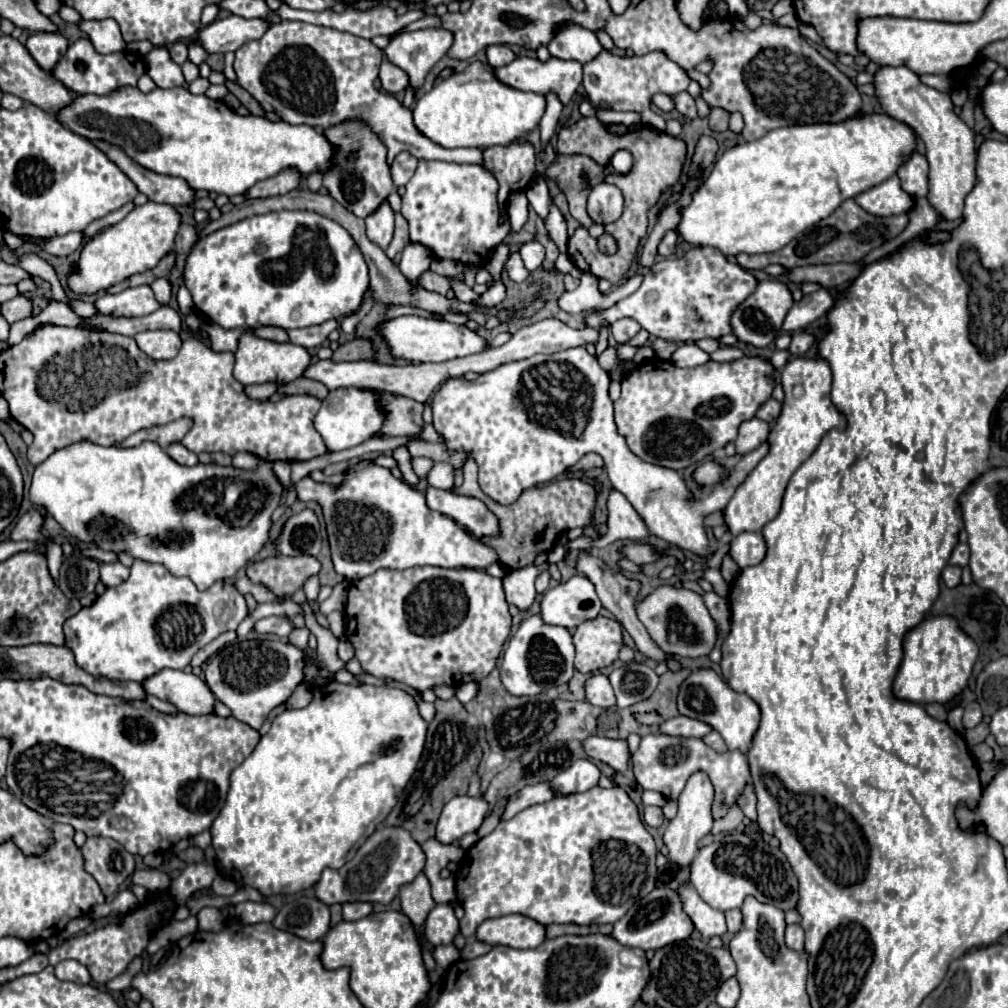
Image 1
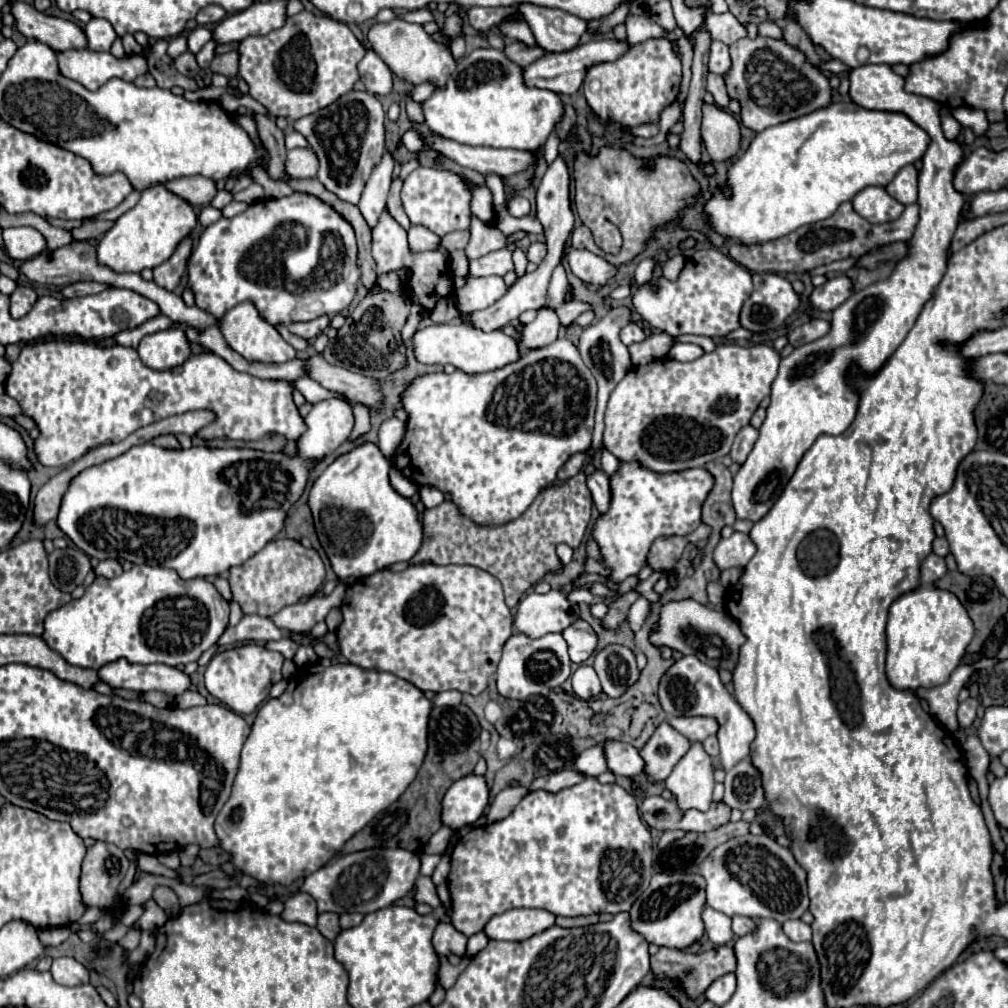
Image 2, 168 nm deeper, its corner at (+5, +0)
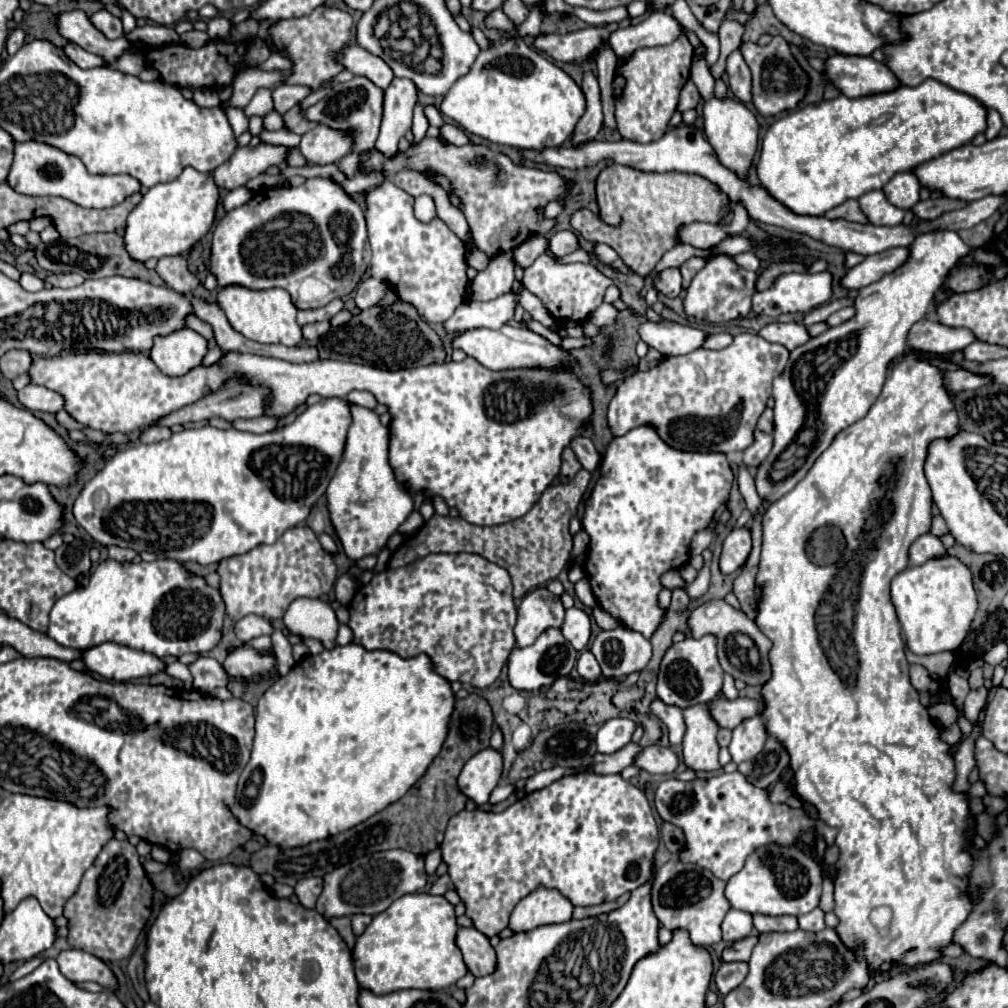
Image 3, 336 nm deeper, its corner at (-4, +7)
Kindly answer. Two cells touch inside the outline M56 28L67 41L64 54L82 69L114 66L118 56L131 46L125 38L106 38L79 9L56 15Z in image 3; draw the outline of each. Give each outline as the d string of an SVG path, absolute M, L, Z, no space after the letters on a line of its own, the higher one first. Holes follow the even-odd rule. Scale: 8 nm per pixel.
M79 9L56 15L56 28L67 42L73 42L92 54L102 56L107 66L114 66L118 56L131 46L125 38L116 40L106 38L94 27L90 17Z
M67 42L63 47L64 54L72 60L73 64L82 69L94 69L102 66L107 66L104 58L98 54L92 54L88 50L84 50L81 46Z

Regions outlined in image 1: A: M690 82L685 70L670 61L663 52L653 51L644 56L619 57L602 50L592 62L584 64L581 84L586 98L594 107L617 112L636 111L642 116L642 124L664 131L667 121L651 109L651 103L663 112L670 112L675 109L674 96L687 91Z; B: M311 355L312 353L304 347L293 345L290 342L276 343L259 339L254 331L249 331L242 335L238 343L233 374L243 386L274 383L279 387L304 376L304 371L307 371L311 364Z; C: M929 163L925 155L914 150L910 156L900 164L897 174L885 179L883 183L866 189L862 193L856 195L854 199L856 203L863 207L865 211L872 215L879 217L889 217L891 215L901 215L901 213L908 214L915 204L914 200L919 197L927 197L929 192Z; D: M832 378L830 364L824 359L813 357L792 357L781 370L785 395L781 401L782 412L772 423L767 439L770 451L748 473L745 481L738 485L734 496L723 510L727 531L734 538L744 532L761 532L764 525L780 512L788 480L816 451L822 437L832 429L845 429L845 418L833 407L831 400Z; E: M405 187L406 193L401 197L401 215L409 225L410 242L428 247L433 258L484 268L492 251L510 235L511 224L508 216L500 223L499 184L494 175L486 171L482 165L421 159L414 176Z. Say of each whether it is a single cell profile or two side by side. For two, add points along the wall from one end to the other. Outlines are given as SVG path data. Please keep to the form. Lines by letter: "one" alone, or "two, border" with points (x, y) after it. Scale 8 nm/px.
A: two, border (672, 98), (668, 94), (657, 92), (650, 99), (651, 102)
B: one
C: two, border (897, 173), (901, 187), (913, 200)
D: one
E: one

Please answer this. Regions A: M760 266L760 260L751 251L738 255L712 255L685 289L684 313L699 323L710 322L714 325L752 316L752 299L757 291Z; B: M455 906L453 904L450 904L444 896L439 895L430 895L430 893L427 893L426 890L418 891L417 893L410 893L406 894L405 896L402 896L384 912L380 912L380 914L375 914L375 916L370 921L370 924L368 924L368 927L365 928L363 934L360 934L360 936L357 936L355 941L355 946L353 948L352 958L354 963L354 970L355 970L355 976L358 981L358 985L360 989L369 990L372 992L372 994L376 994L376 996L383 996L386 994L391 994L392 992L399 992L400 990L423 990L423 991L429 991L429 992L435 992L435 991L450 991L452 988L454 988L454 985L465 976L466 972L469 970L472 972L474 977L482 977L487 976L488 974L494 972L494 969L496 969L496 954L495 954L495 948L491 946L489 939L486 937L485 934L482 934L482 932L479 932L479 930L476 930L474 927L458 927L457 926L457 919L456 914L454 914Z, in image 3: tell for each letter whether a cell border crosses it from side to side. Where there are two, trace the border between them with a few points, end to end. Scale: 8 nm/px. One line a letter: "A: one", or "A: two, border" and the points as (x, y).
A: two, border (733, 255), (733, 259), (739, 264), (757, 272)
B: two, border (458, 927), (454, 936), (455, 945), (462, 956), (467, 970)

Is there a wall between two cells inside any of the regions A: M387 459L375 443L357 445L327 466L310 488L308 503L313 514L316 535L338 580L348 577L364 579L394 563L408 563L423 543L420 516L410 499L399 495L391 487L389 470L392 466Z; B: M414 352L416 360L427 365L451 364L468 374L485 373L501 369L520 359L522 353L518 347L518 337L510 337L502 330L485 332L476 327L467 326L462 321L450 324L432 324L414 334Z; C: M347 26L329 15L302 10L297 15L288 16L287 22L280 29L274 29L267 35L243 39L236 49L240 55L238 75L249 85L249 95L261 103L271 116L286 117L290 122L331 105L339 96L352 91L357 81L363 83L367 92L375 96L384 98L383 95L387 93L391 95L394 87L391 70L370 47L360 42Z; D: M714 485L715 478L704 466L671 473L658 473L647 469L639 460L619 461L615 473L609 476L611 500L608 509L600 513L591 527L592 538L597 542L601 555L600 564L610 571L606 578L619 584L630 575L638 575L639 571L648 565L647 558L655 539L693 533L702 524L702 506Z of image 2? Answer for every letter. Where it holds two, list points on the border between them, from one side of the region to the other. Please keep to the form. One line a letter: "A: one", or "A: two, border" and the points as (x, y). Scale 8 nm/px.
A: one
B: one
C: two, border (366, 47), (364, 54), (356, 63), (356, 72), (359, 80)
D: one

